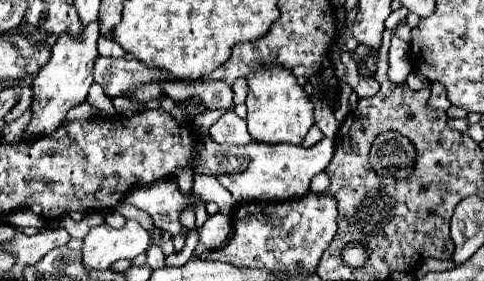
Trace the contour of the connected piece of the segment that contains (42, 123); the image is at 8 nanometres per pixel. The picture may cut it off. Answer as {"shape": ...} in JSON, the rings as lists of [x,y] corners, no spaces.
{"shape":[[[98,21],[86,25],[80,37],[70,37],[66,33],[58,37],[58,43],[52,47],[50,61],[40,69],[40,73],[32,83],[32,105],[30,105],[32,117],[26,125],[24,139],[48,137],[66,119],[66,113],[70,107],[86,101],[88,89],[94,83],[92,69],[94,69],[94,61],[98,59],[98,49],[96,49],[98,37],[100,37]]]}

